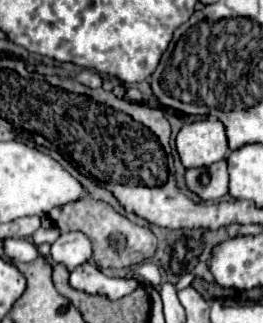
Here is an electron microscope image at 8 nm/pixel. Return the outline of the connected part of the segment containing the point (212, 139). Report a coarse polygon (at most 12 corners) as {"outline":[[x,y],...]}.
{"outline":[[218,119],[188,123],[176,135],[184,167],[228,155]]}

